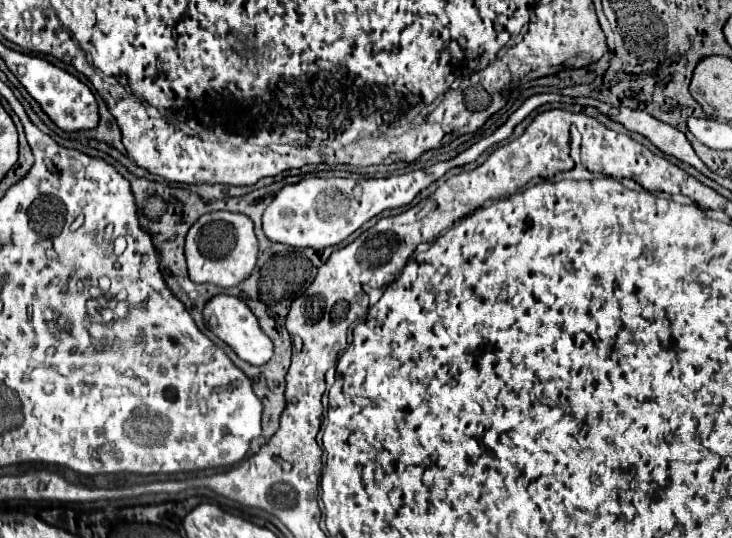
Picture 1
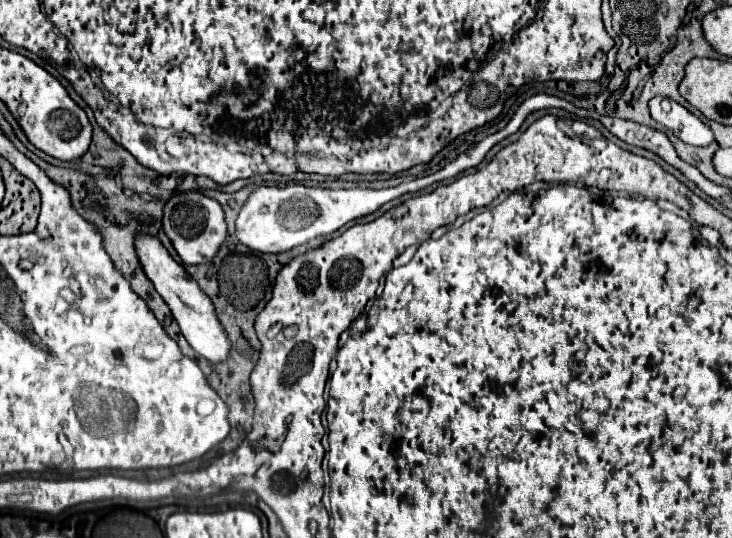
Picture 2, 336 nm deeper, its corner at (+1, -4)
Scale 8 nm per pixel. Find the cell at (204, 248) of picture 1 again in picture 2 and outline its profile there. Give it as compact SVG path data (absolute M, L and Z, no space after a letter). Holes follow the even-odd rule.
M183 192L171 196L163 210L163 230L185 266L209 264L215 258L215 252L219 252L227 240L227 222L221 204L201 192Z

